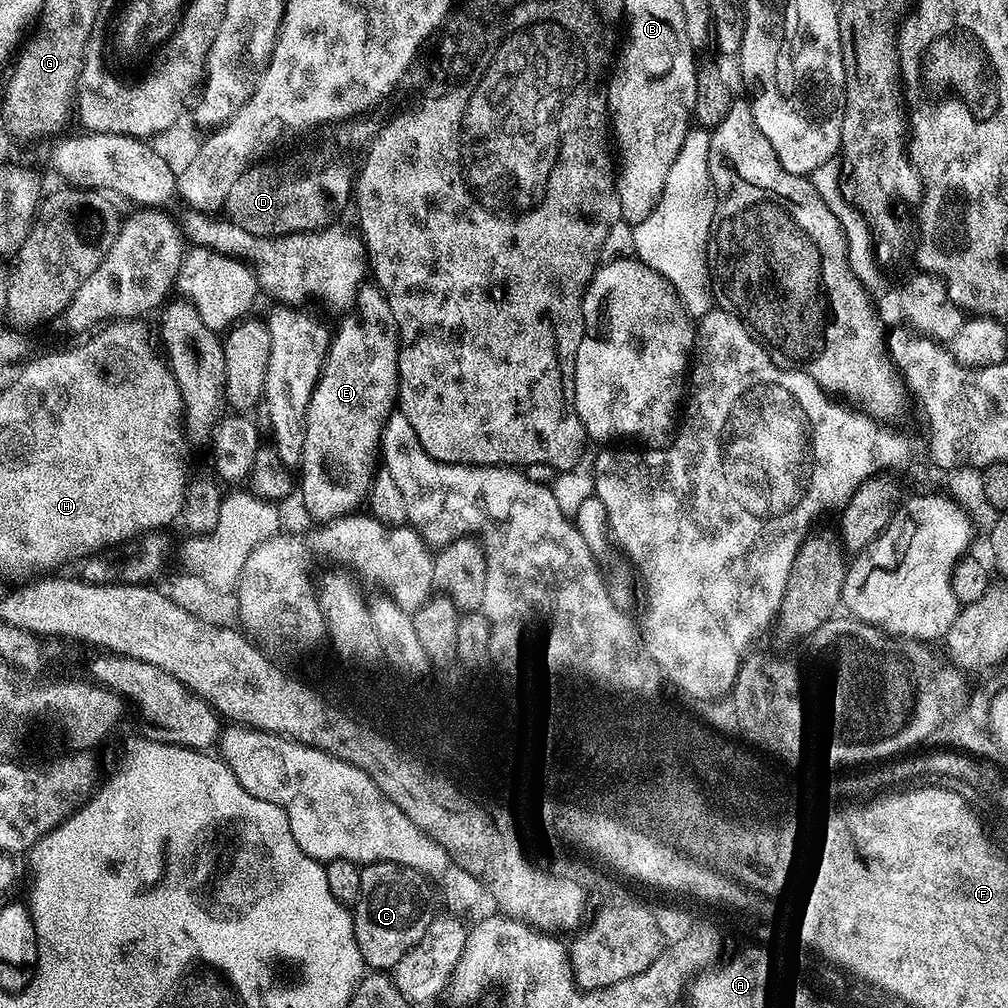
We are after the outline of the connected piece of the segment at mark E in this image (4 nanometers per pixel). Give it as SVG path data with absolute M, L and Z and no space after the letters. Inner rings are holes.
M361 287L355 307L344 318L336 332L334 328L324 369L304 419L298 494L300 490L300 500L309 518L320 520L316 522L351 516L367 501L378 476L380 435L398 404L396 363L400 345L390 302L379 288Z

